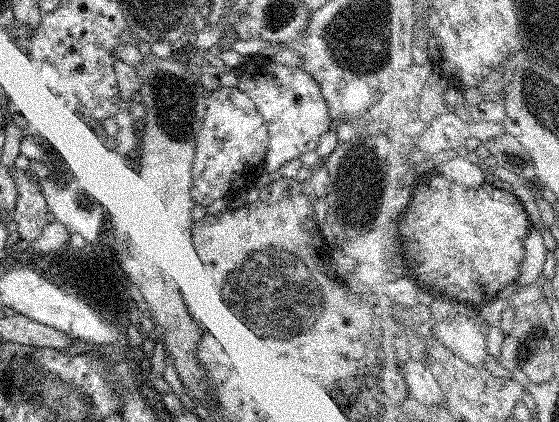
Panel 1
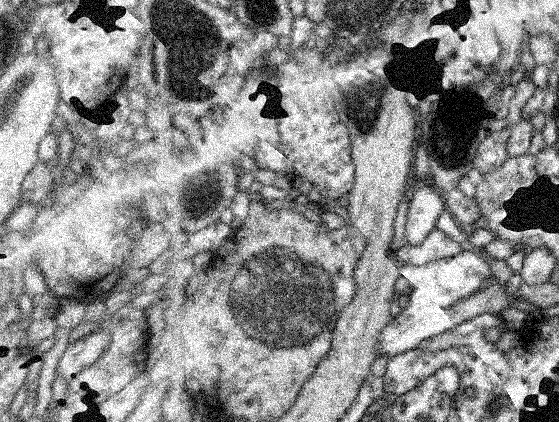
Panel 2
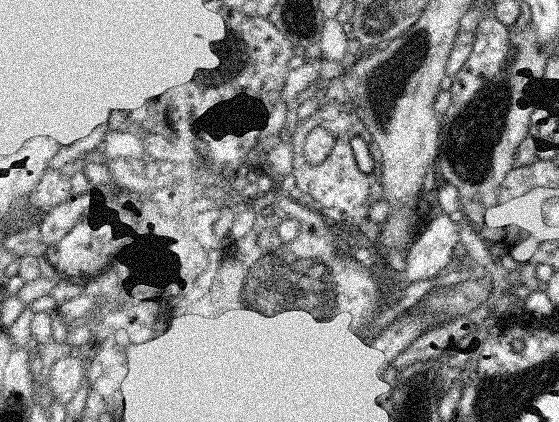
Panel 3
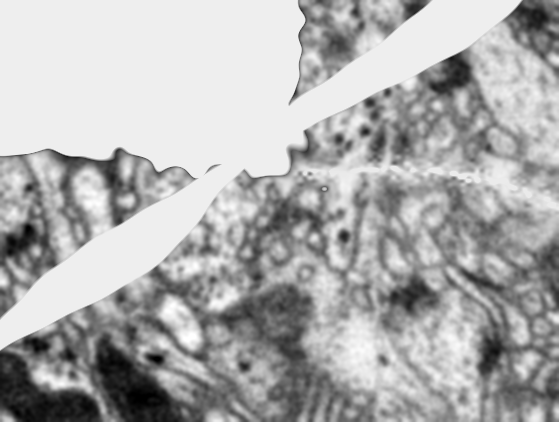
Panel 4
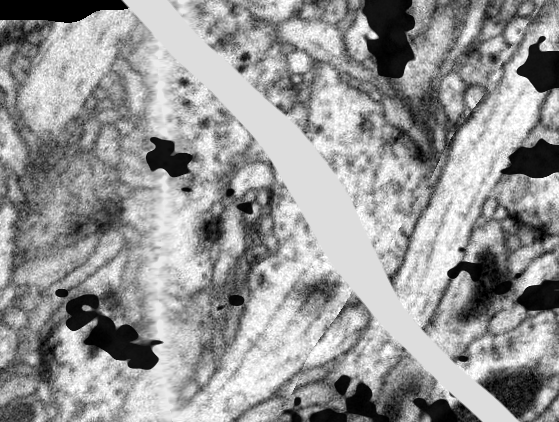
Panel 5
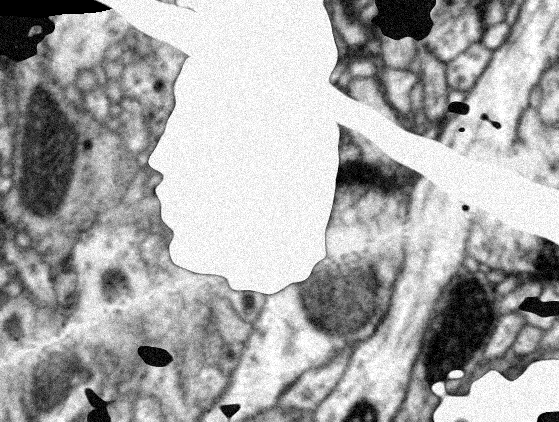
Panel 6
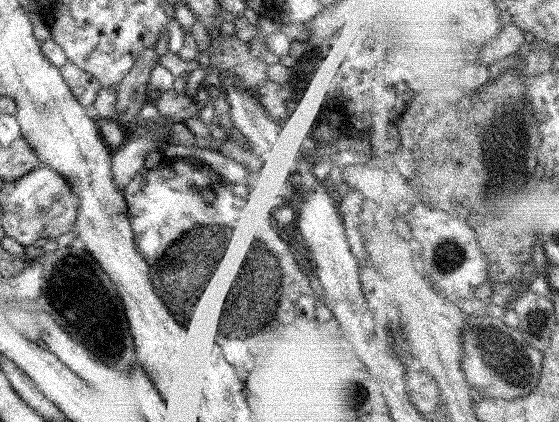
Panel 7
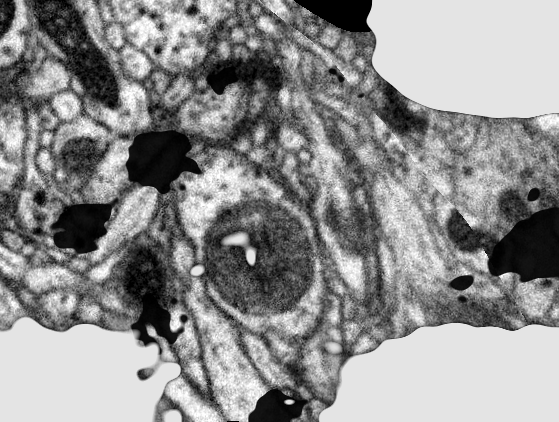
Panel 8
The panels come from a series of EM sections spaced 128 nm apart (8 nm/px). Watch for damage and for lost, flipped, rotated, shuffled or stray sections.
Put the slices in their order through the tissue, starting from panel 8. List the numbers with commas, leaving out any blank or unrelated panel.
8, 7, 6, 5, 4, 3, 2, 1

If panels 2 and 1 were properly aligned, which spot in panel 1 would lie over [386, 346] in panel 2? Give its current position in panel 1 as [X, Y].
[159, 357]

